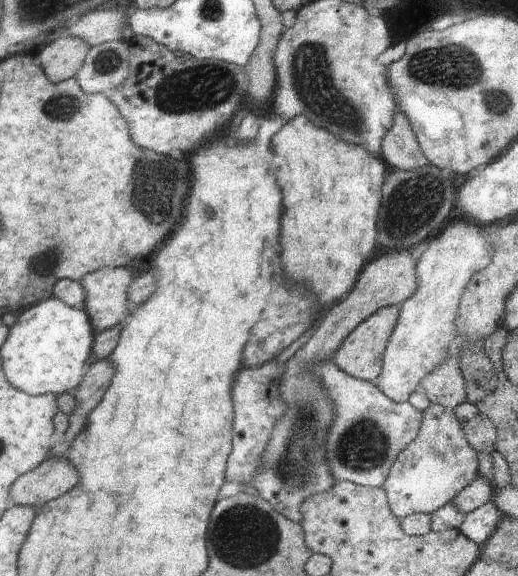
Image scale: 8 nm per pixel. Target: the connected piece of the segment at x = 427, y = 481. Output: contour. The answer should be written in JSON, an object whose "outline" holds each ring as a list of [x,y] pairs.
{"outline":[[[431,403],[422,413],[418,435],[396,457],[382,487],[391,512],[399,520],[415,513],[433,514],[479,475],[477,451],[470,447],[454,410]]]}

